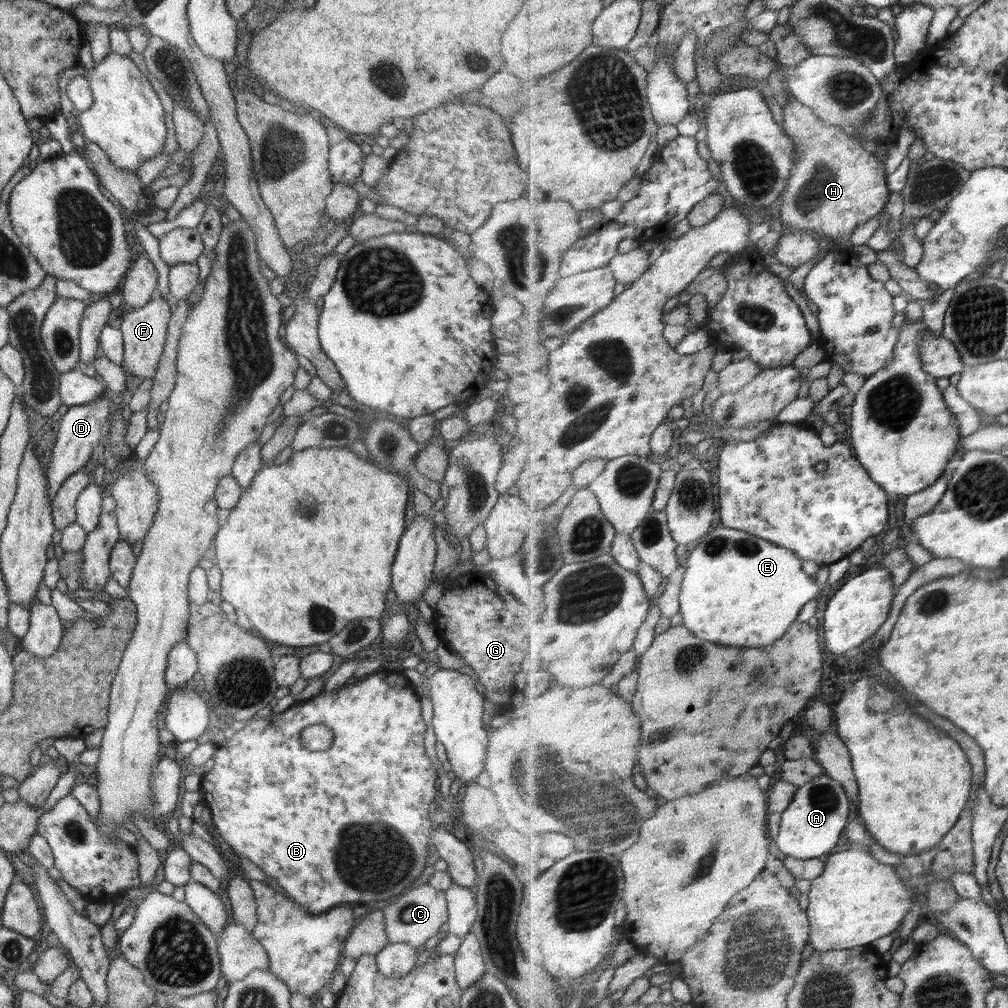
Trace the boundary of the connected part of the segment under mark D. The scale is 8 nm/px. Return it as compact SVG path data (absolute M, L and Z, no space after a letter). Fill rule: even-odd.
M107 392L104 396L100 396L98 400L94 400L94 402L69 407L64 415L59 416L60 429L58 430L58 438L56 438L52 454L50 454L50 464L46 466L44 472L44 475L46 475L47 498L50 502L55 500L62 482L68 476L81 471L89 462L94 448L100 441L105 440L104 434L106 434L110 422L109 404L110 398L108 398Z

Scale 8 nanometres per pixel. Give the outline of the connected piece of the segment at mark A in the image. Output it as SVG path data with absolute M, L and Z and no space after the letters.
M824 774L802 786L786 812L783 812L781 832L775 840L775 845L786 854L802 860L822 858L840 844L842 834L846 833L850 824L850 800L843 784Z

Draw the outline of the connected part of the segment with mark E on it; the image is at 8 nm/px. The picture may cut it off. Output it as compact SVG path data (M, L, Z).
M724 524L695 546L687 563L681 596L682 624L704 640L728 646L756 648L774 644L797 622L804 606L822 592L816 576L807 574L804 560L794 550Z

